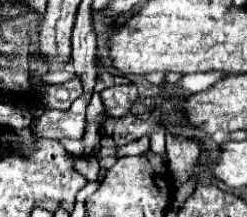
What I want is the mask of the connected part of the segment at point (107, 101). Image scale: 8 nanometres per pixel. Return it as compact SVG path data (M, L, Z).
M135 85L109 87L109 89L105 89L101 93L101 97L103 97L105 113L109 117L123 117L131 109L131 105L133 105L133 101L137 97L137 87Z

